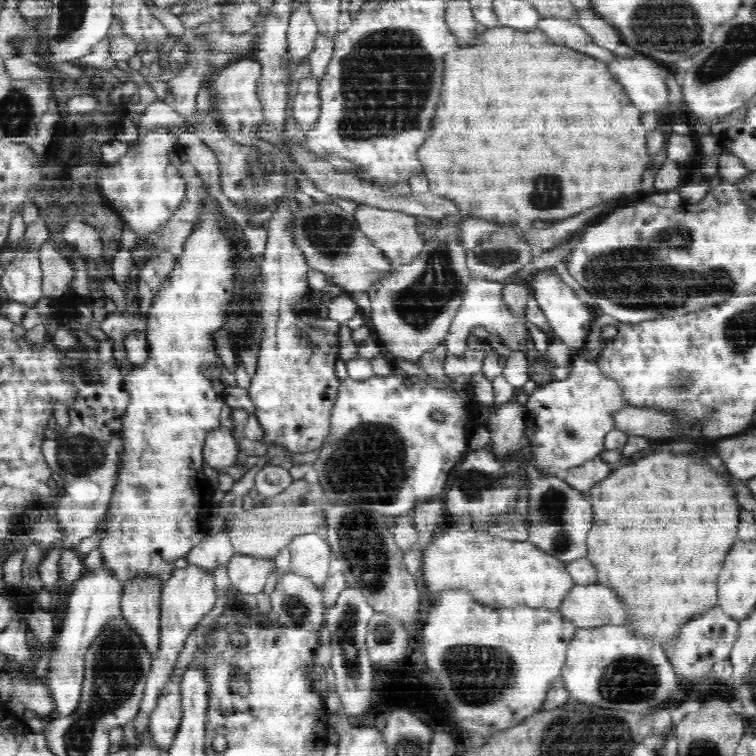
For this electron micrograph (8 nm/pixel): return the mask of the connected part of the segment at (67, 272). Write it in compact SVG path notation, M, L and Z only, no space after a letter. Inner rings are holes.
M50 240L43 244L38 257L43 276L44 294L62 296L69 290L70 282L73 280L72 266L56 251Z

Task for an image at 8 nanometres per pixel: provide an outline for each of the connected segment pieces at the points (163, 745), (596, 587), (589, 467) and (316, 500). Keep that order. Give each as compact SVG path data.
M166 684L149 718L149 736L158 751L166 752L172 746L182 715L180 684Z
M574 584L556 606L565 621L578 628L622 624L624 608L610 588L600 584Z
M598 456L580 466L569 468L562 478L570 487L586 494L596 482L604 480L608 474L610 474L608 463Z
M303 478L292 481L282 492L260 506L254 506L250 511L231 510L225 520L224 534L235 553L273 560L296 536L317 533L328 508L329 504L322 494L320 484L308 483Z

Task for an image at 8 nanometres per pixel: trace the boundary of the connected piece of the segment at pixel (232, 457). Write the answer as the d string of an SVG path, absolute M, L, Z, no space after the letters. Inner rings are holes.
M220 427L208 433L203 455L213 469L226 471L229 466L237 464L240 453L237 438L232 436L230 429Z

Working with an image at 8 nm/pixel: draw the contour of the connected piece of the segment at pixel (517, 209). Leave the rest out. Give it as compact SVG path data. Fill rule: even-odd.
M499 25L487 28L486 32L480 36L476 34L472 44L448 52L443 60L444 76L442 76L440 102L438 102L434 118L432 118L430 134L426 136L424 144L416 152L418 161L422 166L422 174L428 179L429 191L451 200L456 205L457 210L468 218L482 218L506 223L541 224L545 223L544 220L568 218L572 214L578 214L584 208L602 204L608 198L620 196L620 190L626 184L640 182L640 176L642 176L644 166L648 162L647 150L644 146L647 131L640 123L641 112L630 101L625 89L617 82L616 77L608 72L607 64L598 58L552 43L540 30L516 29L511 28L511 26Z

